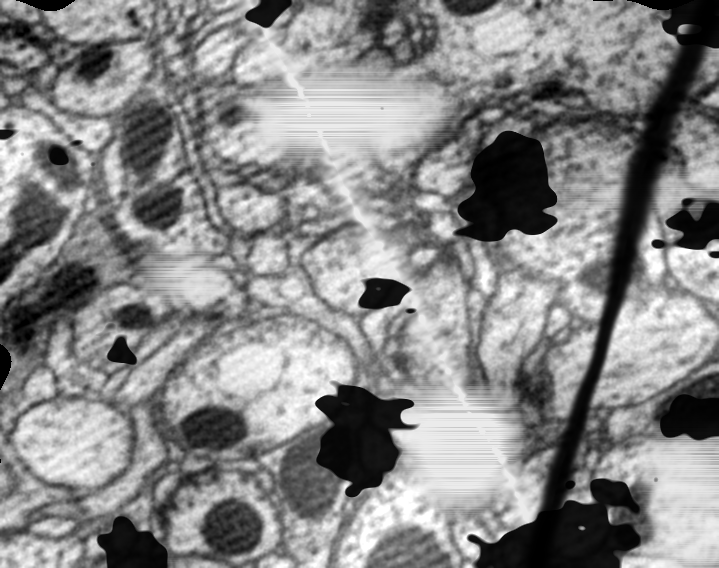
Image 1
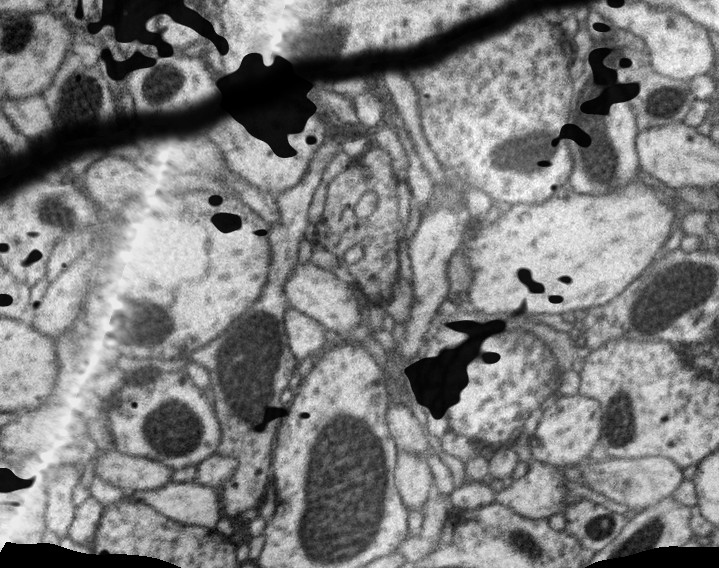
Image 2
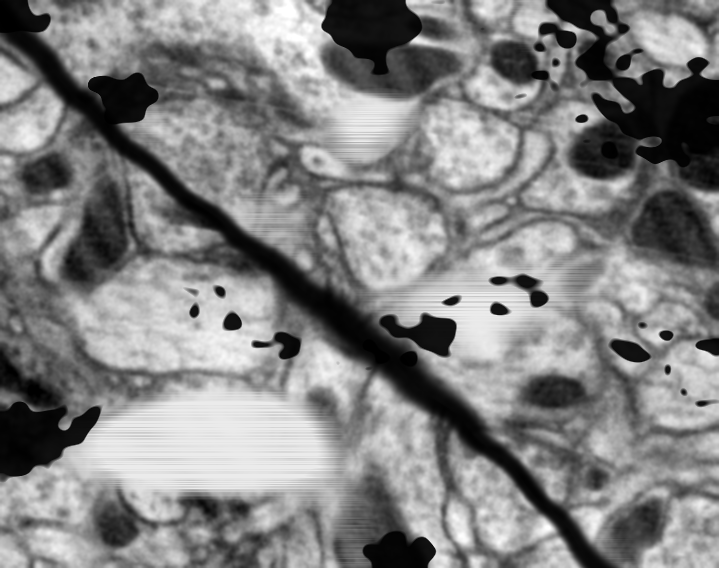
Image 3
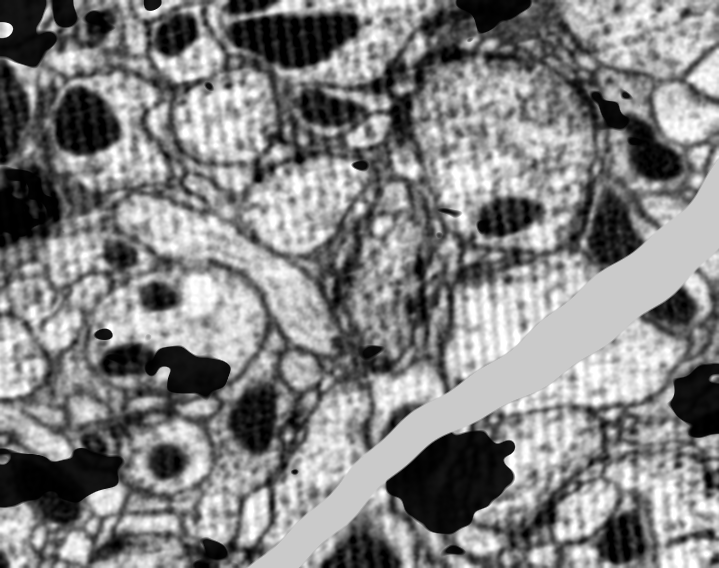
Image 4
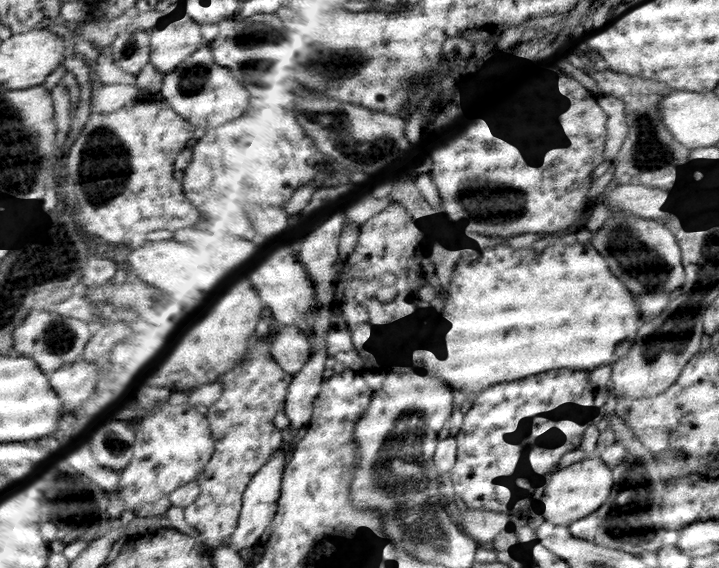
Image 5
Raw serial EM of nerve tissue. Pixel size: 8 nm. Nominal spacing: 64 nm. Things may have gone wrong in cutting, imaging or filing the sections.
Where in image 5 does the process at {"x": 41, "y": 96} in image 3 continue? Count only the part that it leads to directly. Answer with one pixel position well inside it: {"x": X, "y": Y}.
{"x": 699, "y": 120}

